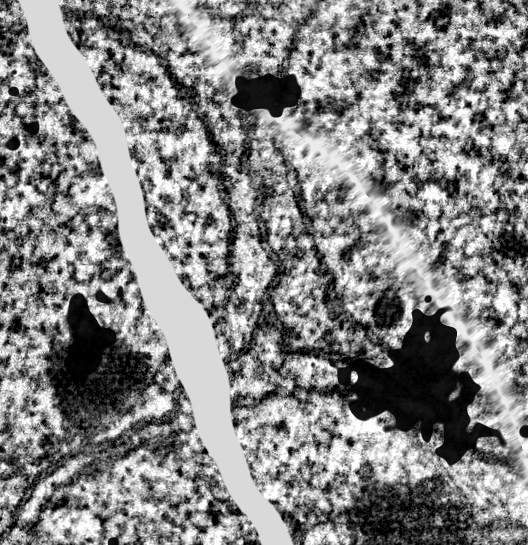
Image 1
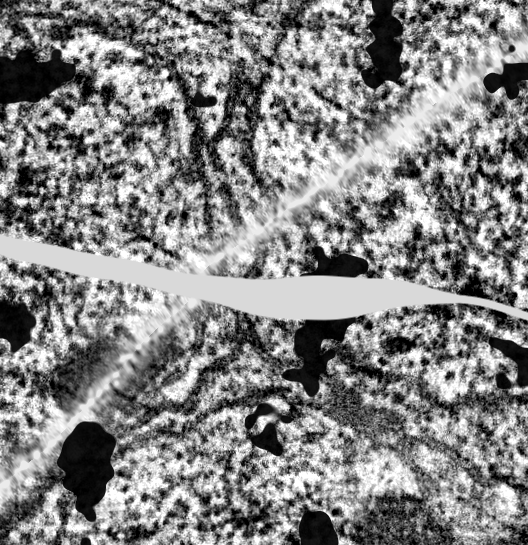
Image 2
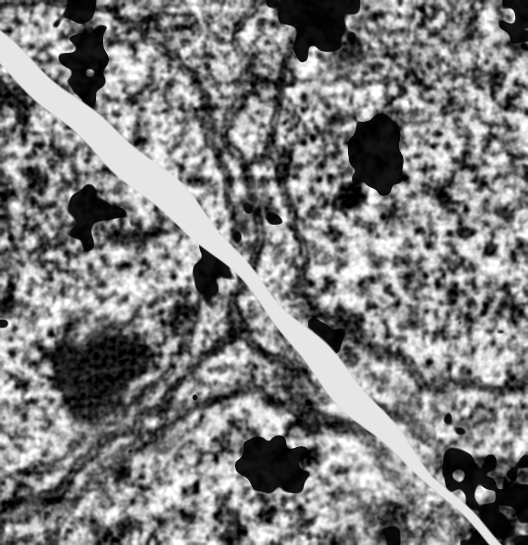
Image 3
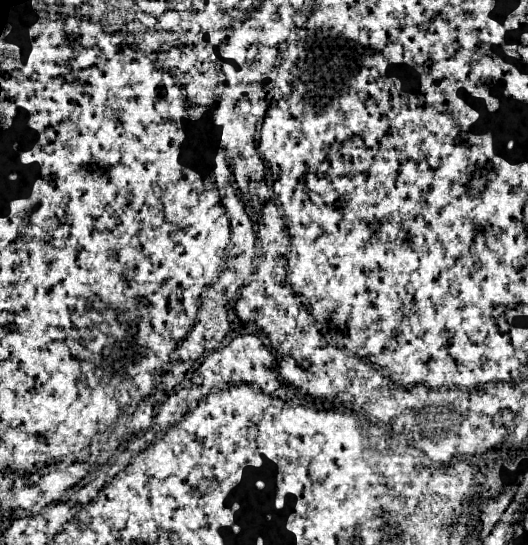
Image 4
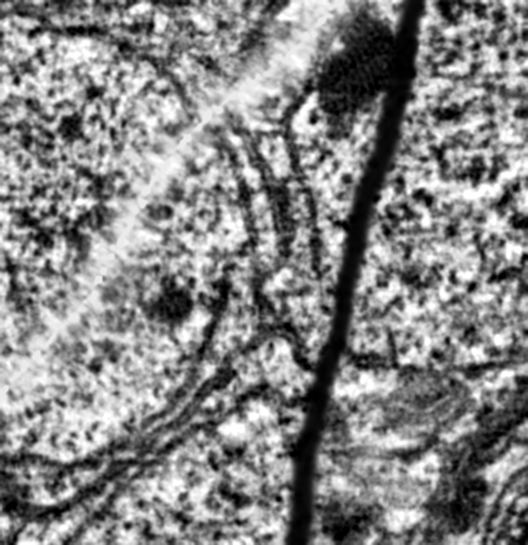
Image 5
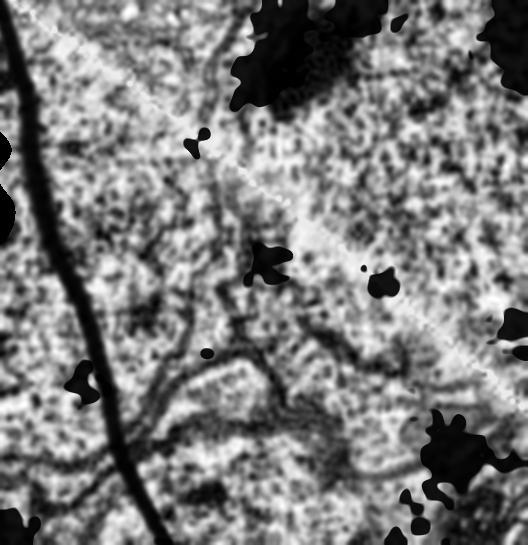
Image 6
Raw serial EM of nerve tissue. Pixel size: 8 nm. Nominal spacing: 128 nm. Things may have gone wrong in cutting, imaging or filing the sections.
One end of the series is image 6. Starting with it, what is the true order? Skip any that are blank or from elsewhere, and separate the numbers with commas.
6, 5, 4, 3, 2, 1

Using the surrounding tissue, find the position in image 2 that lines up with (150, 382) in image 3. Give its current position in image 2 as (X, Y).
(161, 380)

